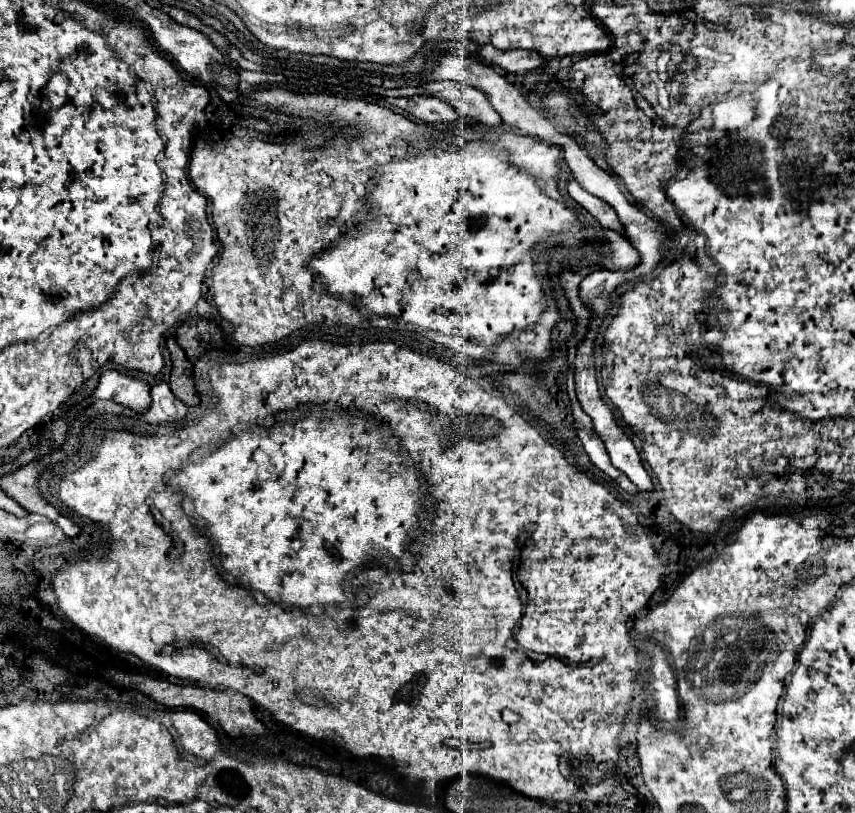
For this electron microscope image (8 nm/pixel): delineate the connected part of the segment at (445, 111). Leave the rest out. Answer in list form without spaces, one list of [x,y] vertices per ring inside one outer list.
[[[411,96],[407,98],[405,110],[427,124],[435,124],[435,122],[451,124],[457,122],[459,118],[459,114],[445,100],[435,96]]]

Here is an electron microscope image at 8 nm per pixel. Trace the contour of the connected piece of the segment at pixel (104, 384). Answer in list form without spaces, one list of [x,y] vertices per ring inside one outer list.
[[[105,370],[95,388],[95,398],[109,398],[137,412],[143,412],[151,404],[149,388],[151,386],[147,382],[135,376],[127,376],[117,370]]]

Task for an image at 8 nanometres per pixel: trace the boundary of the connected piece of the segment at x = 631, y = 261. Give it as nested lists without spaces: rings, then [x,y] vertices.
[[[605,228],[605,236],[607,236],[609,248],[611,248],[611,258],[604,262],[604,265],[609,264],[609,269],[625,270],[625,268],[631,268],[631,266],[635,266],[639,262],[637,260],[639,254],[631,248],[627,238],[623,238],[621,234],[617,234],[613,230],[607,230],[607,228]]]

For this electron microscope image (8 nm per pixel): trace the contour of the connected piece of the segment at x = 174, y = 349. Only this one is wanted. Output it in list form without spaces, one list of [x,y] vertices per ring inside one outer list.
[[[173,336],[167,338],[167,348],[171,352],[171,362],[173,362],[169,386],[171,386],[173,394],[177,394],[187,406],[195,406],[199,402],[199,398],[195,396],[195,388],[193,388],[193,380],[191,380],[193,364],[185,356],[185,352],[181,350],[181,346],[175,342]]]

